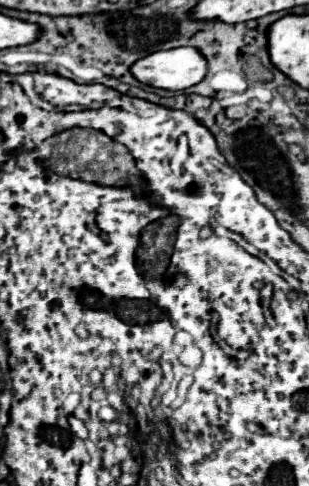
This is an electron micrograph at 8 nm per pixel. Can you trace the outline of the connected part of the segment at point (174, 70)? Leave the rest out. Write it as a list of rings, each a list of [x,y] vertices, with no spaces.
[[[196,47],[156,51],[132,65],[134,77],[152,87],[184,91],[198,85],[208,73],[208,61]]]

